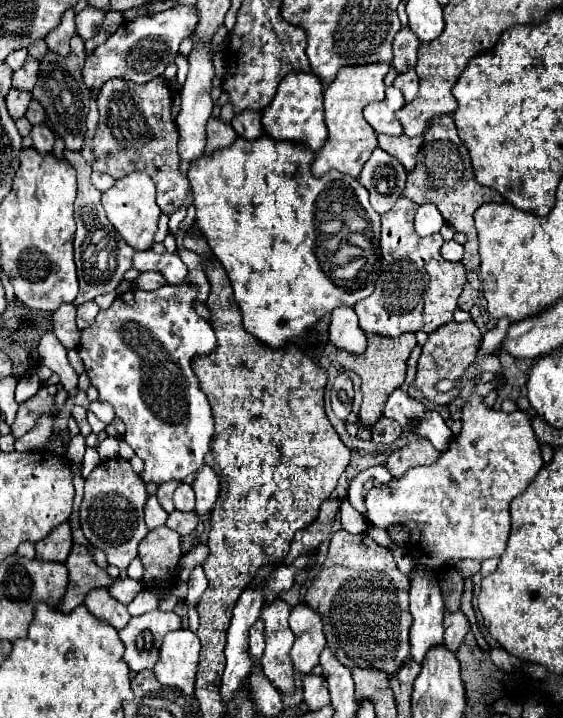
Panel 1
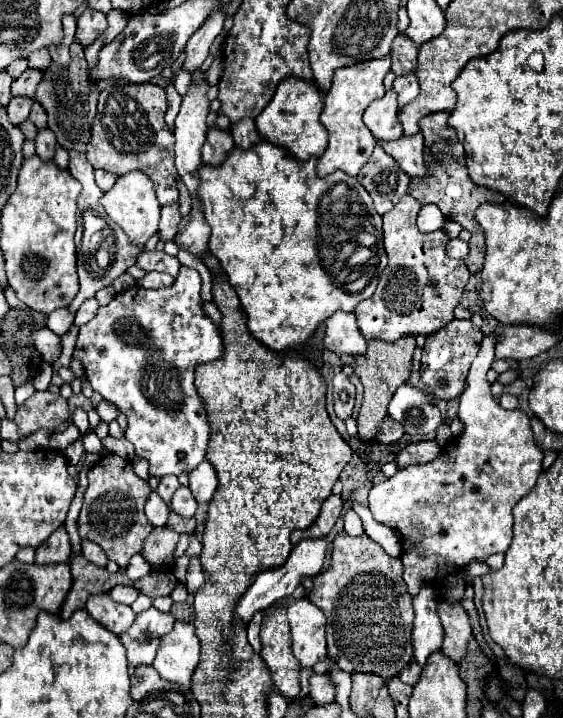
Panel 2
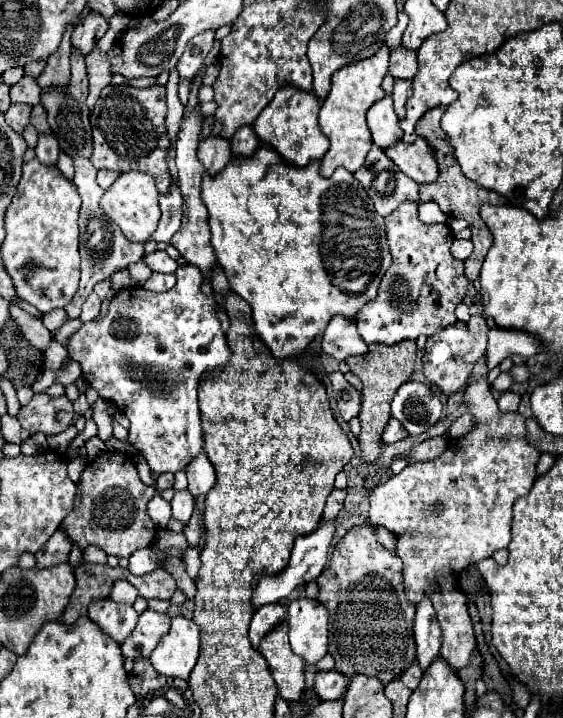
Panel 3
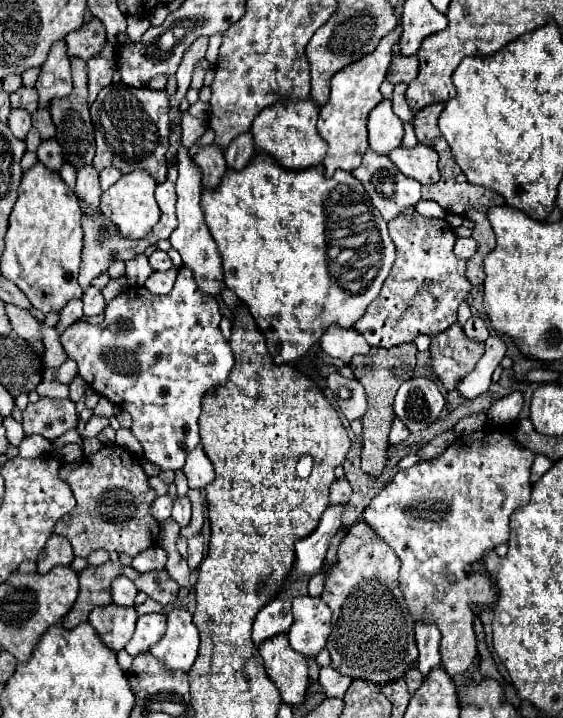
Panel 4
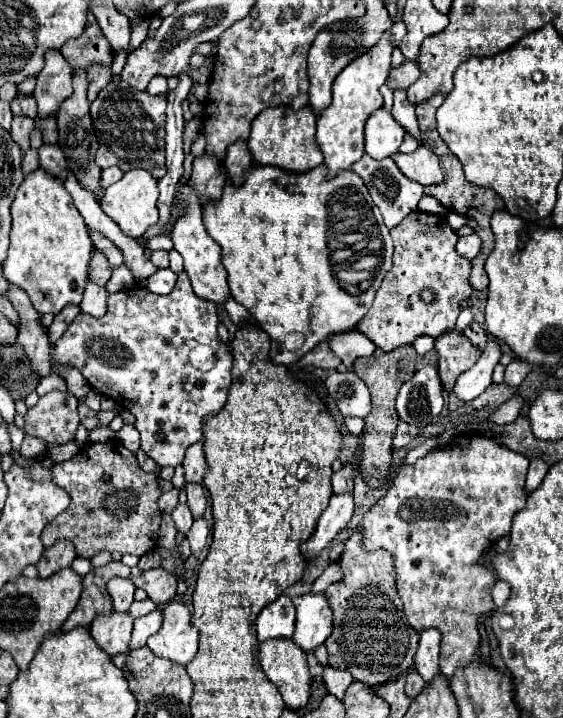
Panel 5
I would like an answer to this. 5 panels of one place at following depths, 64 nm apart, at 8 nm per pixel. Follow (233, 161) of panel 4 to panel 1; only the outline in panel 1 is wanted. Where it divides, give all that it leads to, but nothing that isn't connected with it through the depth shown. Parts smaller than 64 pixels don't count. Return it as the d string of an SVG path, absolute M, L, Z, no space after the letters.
M244 110L244 112L240 112L240 114L236 114L232 118L232 126L234 126L234 130L236 130L238 136L242 136L246 140L254 140L254 138L258 138L258 136L264 134L260 120L262 120L260 112L256 112L256 110Z

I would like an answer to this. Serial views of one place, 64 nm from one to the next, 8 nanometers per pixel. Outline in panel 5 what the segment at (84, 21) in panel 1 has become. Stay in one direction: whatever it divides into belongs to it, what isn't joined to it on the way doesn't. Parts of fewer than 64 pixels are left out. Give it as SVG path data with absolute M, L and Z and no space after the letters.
M98 22L86 26L78 38L70 38L60 52L72 68L88 68L94 62L112 64L114 54Z

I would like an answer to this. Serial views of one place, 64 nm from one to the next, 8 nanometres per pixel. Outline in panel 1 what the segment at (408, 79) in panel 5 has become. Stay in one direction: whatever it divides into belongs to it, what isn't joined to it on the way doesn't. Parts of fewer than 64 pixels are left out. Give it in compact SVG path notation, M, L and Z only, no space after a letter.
M402 28L394 36L394 60L392 60L392 66L396 68L396 72L406 72L406 70L416 66L418 46L420 46L420 40L416 36L412 36L410 28Z

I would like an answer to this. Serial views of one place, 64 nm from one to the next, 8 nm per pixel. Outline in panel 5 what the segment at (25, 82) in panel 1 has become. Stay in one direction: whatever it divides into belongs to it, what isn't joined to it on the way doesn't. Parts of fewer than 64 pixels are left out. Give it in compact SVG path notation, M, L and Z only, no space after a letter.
M18 94L12 102L12 112L14 114L24 114L30 118L36 118L36 100L32 98L32 94Z

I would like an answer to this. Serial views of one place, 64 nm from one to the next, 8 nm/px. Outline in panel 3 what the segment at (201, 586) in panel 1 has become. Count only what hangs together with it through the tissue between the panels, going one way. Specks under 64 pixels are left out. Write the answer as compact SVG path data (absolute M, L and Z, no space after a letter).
M188 548L184 552L184 562L186 562L186 572L188 576L196 582L198 570L200 570L200 550L198 548Z

